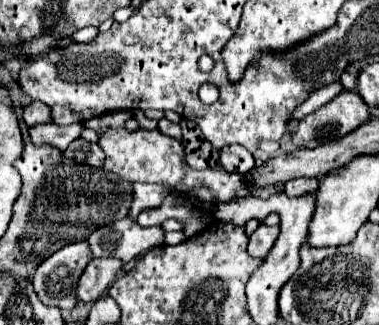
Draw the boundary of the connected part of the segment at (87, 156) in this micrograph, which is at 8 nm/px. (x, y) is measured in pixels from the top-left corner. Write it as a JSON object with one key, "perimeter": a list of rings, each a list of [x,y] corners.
{"perimeter":[[[83,139],[73,141],[65,151],[65,157],[77,163],[89,163],[91,167],[103,167],[103,161],[105,161],[105,153],[101,151],[101,147],[95,143],[87,143]]]}

